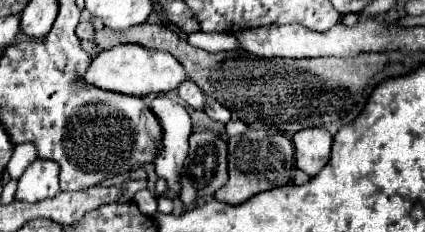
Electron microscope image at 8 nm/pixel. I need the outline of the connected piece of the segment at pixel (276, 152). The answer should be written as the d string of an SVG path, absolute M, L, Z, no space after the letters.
M247 130L239 138L229 138L227 148L229 148L227 154L229 180L213 194L215 200L237 206L259 192L291 184L295 172L295 158L293 158L295 150L293 150L293 142L287 136L283 134L269 136L265 134L265 130Z

